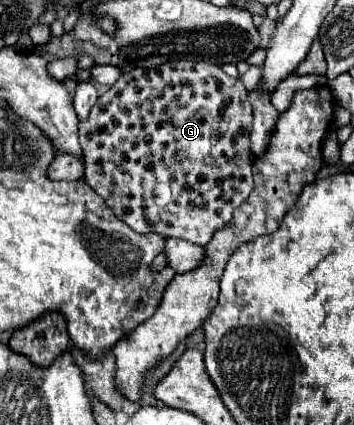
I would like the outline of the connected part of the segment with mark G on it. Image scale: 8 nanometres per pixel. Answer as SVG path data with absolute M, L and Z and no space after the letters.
M170 61L158 67L142 69L136 67L120 75L120 79L98 97L96 105L92 107L86 121L80 121L80 147L86 163L84 179L88 185L100 193L112 213L132 227L136 233L158 233L162 237L184 239L194 245L206 245L214 231L220 229L224 223L230 221L232 211L250 195L252 191L252 169L250 169L250 129L252 129L252 107L246 97L246 87L240 79L228 77L220 67L210 63L192 63L192 61Z

